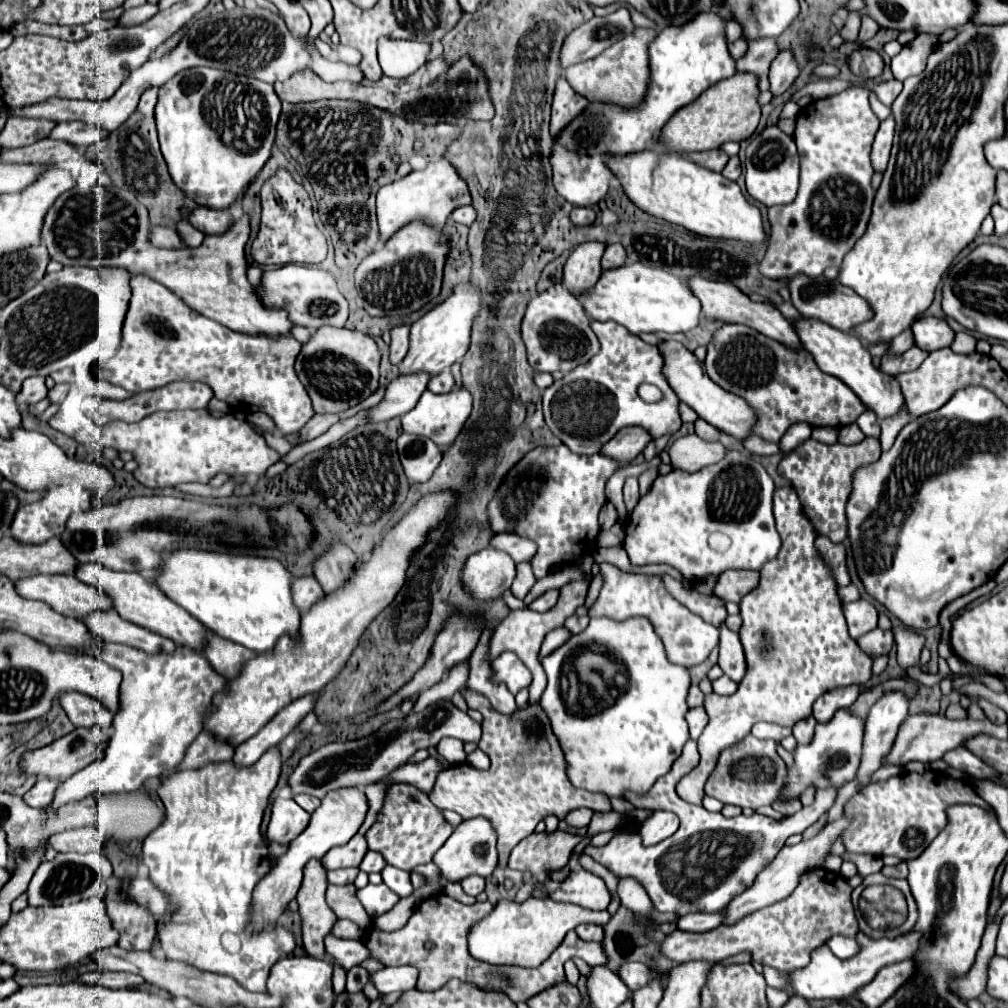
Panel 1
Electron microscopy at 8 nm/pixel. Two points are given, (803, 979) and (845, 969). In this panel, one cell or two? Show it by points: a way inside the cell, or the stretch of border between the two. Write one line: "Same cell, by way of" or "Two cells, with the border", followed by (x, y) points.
Same cell, by way of (824, 973)

